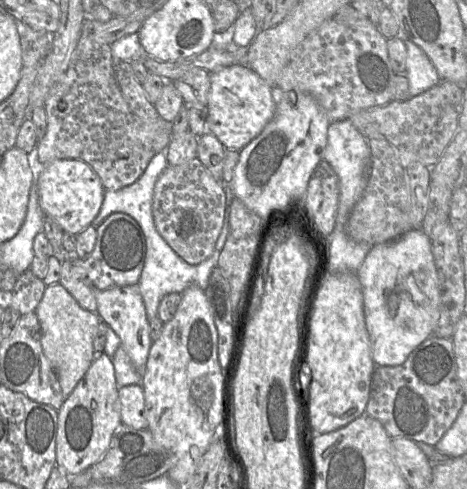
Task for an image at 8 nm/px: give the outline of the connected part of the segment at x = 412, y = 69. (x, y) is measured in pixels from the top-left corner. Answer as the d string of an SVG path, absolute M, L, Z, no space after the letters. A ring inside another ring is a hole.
M410 40L403 41L407 50L406 77L410 96L418 96L442 80L426 53Z

